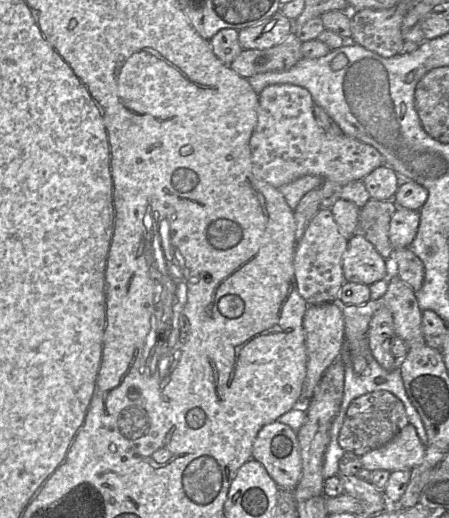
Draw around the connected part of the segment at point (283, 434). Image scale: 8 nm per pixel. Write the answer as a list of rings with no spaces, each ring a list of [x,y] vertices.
[[[279,421],[263,426],[252,446],[252,459],[258,461],[279,488],[294,490],[302,474],[297,432]]]

